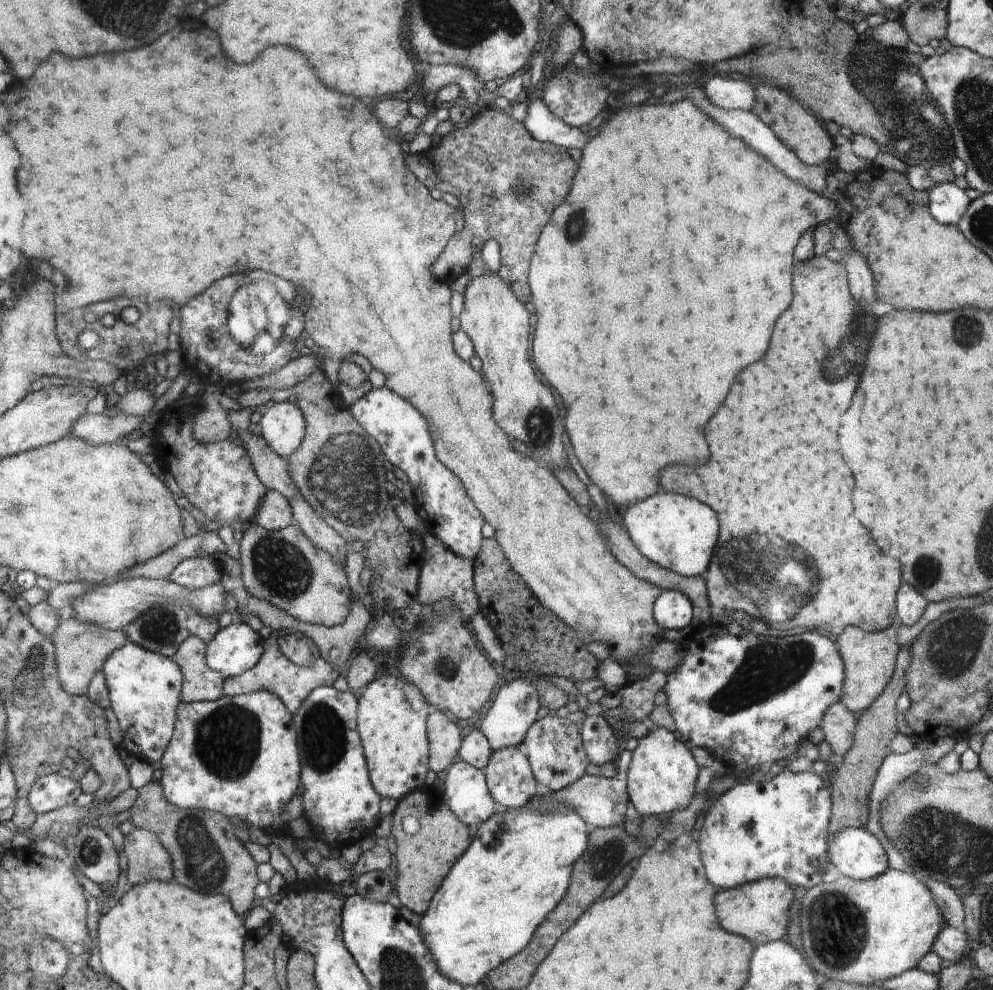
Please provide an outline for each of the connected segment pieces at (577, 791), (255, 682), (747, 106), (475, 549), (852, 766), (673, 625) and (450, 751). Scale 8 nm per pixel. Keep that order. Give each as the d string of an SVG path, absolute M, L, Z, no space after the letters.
M623 748L616 764L618 774L614 778L604 778L591 774L582 776L581 779L570 784L570 787L565 790L552 793L541 789L526 807L534 807L537 811L543 813L562 805L570 805L587 823L592 824L595 828L622 826L630 804L627 769L629 768L631 757L632 752Z
M272 631L270 638L264 644L264 653L258 663L241 676L233 677L225 683L225 695L234 697L237 695L244 695L252 691L265 690L276 694L284 702L286 709L293 714L296 714L298 708L304 703L305 699L313 693L316 686L332 687L334 685L334 678L336 678L336 671L328 661L322 660L319 648L311 644L311 654L314 662L311 666L299 666L293 664L280 648L279 639L282 636L281 631Z
M725 77L713 78L702 90L710 103L722 109L752 111L757 98L755 85Z
M388 388L370 390L350 406L358 425L382 446L388 462L406 473L413 487L415 508L427 533L437 537L457 556L474 561L481 553L482 524L484 518L478 512L458 476L452 474L437 457L430 430L422 414L406 400Z
M903 646L901 655L898 656L897 671L894 672L893 679L889 681L889 685L885 688L882 696L856 722L852 747L843 757L843 761L835 771L835 775L832 776L830 782L833 789L833 820L830 822L830 841L846 828L865 828L867 826L869 818L869 794L875 782L877 771L889 755L888 744L898 733L896 706L898 698L905 692L905 673L911 662L909 648L910 646Z
M667 589L656 601L653 616L662 629L681 630L691 626L693 604L684 593Z
M442 711L434 712L429 717L430 770L442 772L451 766L460 748L462 736L456 730L456 723L450 722Z

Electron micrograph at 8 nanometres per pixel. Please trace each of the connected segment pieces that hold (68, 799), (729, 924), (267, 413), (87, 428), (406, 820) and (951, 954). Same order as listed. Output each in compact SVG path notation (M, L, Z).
M59 773L45 775L32 788L29 802L37 814L48 814L56 808L76 804L82 792L82 786Z
M763 879L734 889L720 889L714 898L718 904L718 924L725 932L746 938L755 946L780 940L788 926L788 906L792 902L792 887L779 879Z
M280 402L261 408L261 438L282 459L288 460L301 447L306 434L306 418L300 408L290 402Z
M86 412L74 426L72 435L92 445L126 444L128 436L139 430L144 417L125 414L91 414Z
M438 789L412 792L397 802L392 817L392 833L396 841L396 872L398 872L398 899L400 906L424 915L429 911L433 897L441 889L449 873L468 849L470 834L468 826L453 816L453 813L438 794Z
M946 925L938 932L934 940L932 952L946 964L970 957L971 944L969 936L962 929L954 929Z

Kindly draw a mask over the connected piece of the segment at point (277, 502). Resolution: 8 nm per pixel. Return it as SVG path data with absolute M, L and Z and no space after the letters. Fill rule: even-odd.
M267 491L265 503L254 518L254 523L268 531L282 531L294 526L292 506L281 493Z

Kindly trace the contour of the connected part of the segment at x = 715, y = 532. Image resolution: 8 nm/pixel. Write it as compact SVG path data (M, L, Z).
M667 491L630 505L624 523L633 544L646 558L684 577L705 575L720 539L720 518L712 507L694 497Z

